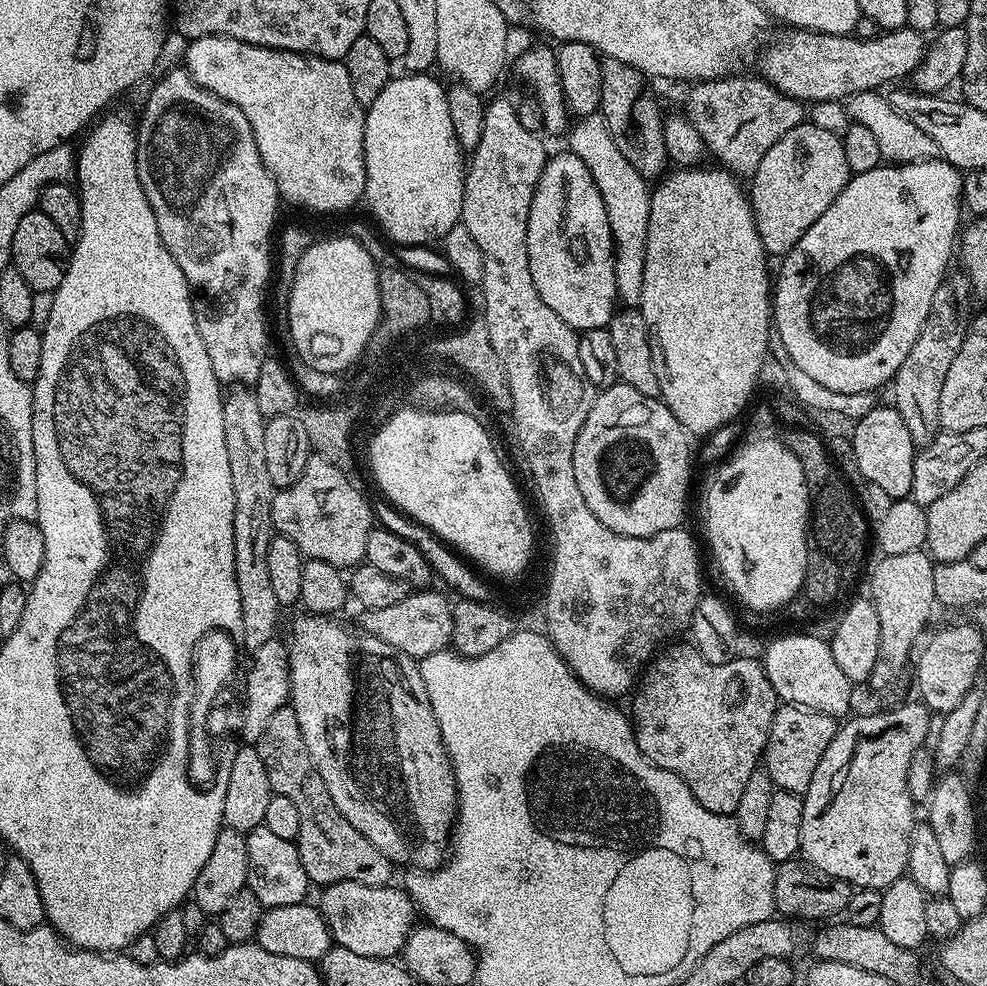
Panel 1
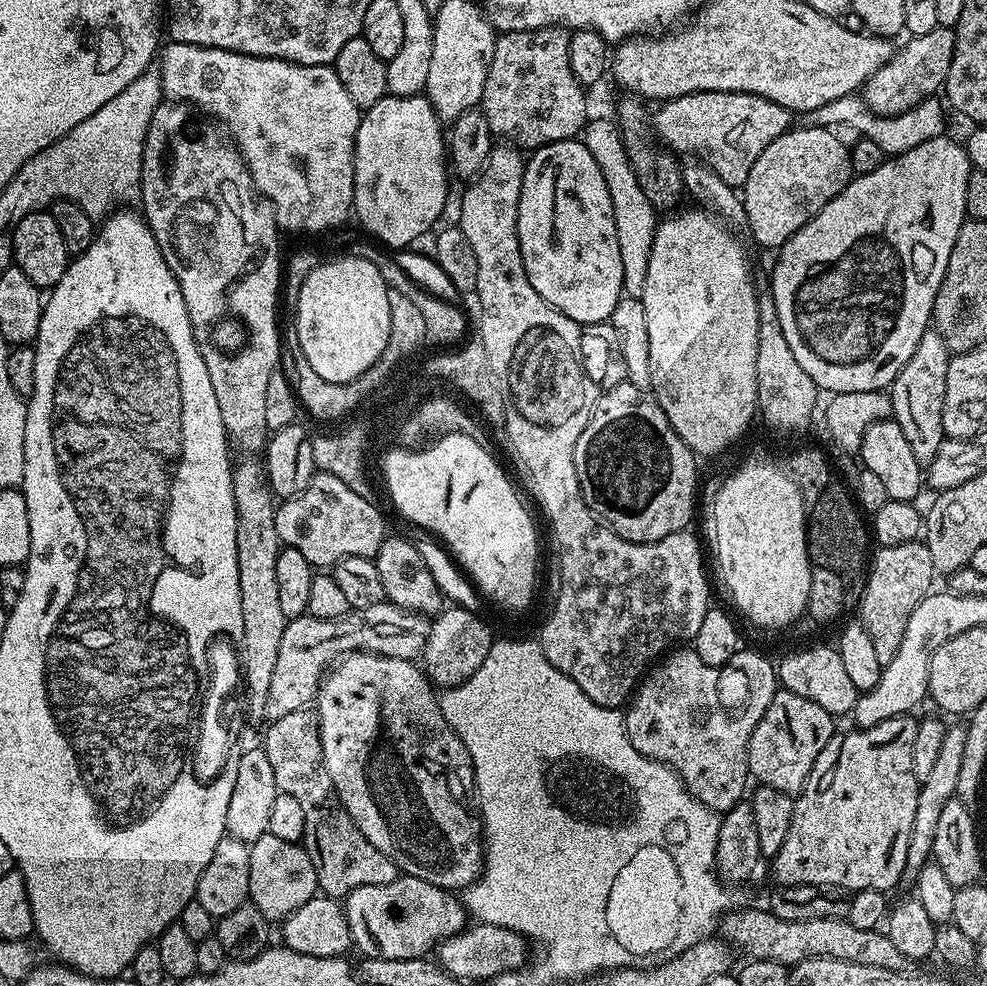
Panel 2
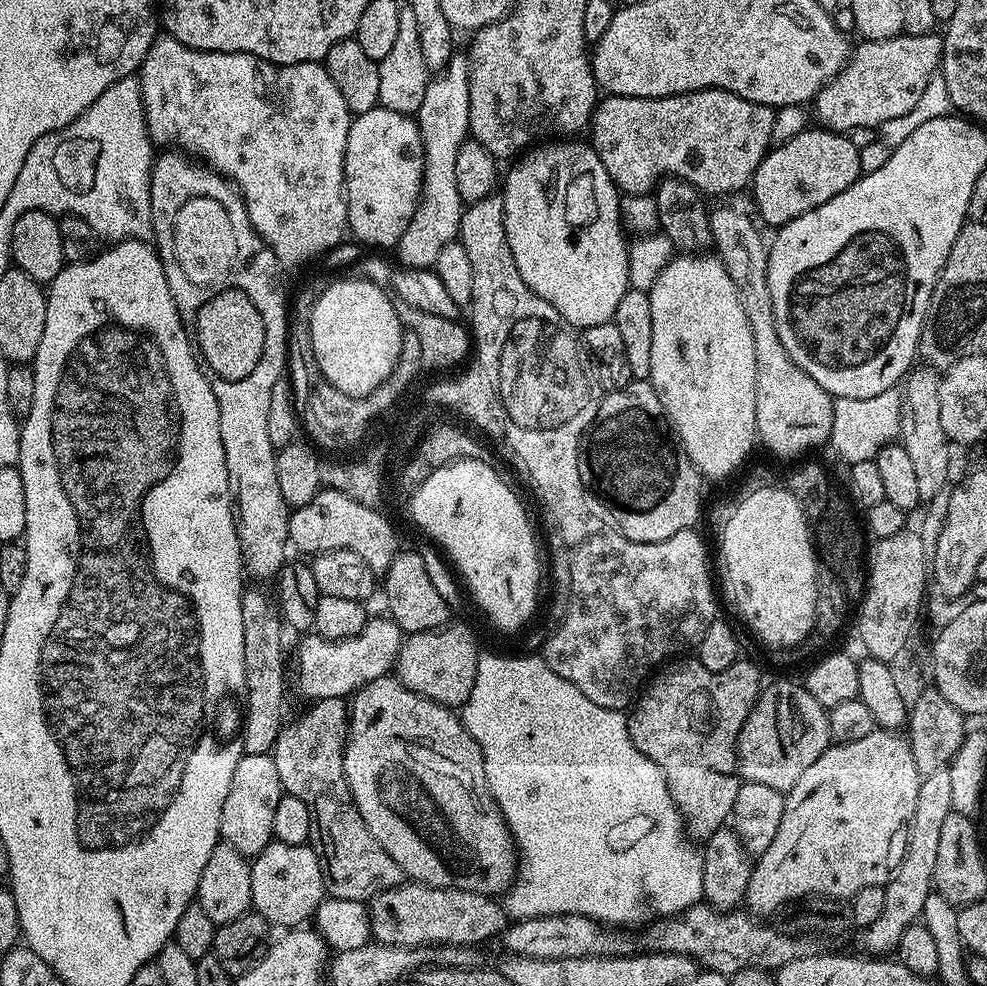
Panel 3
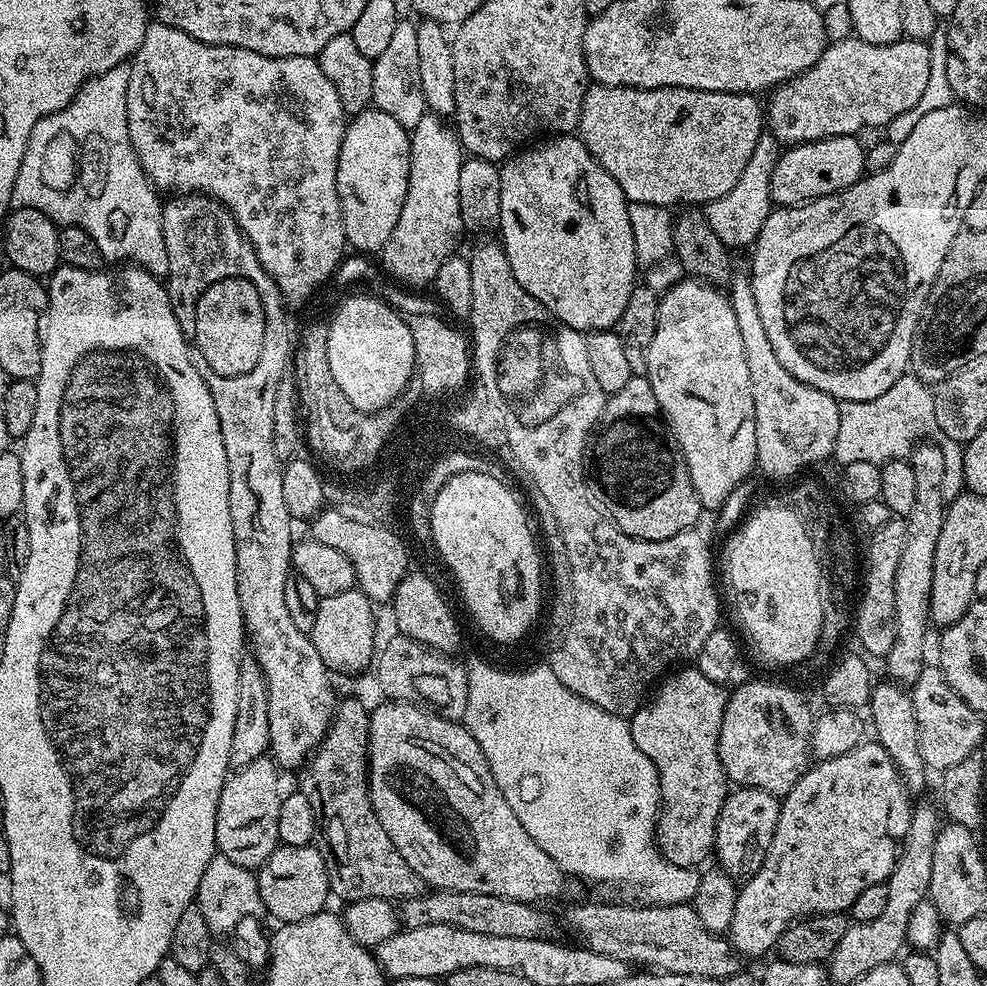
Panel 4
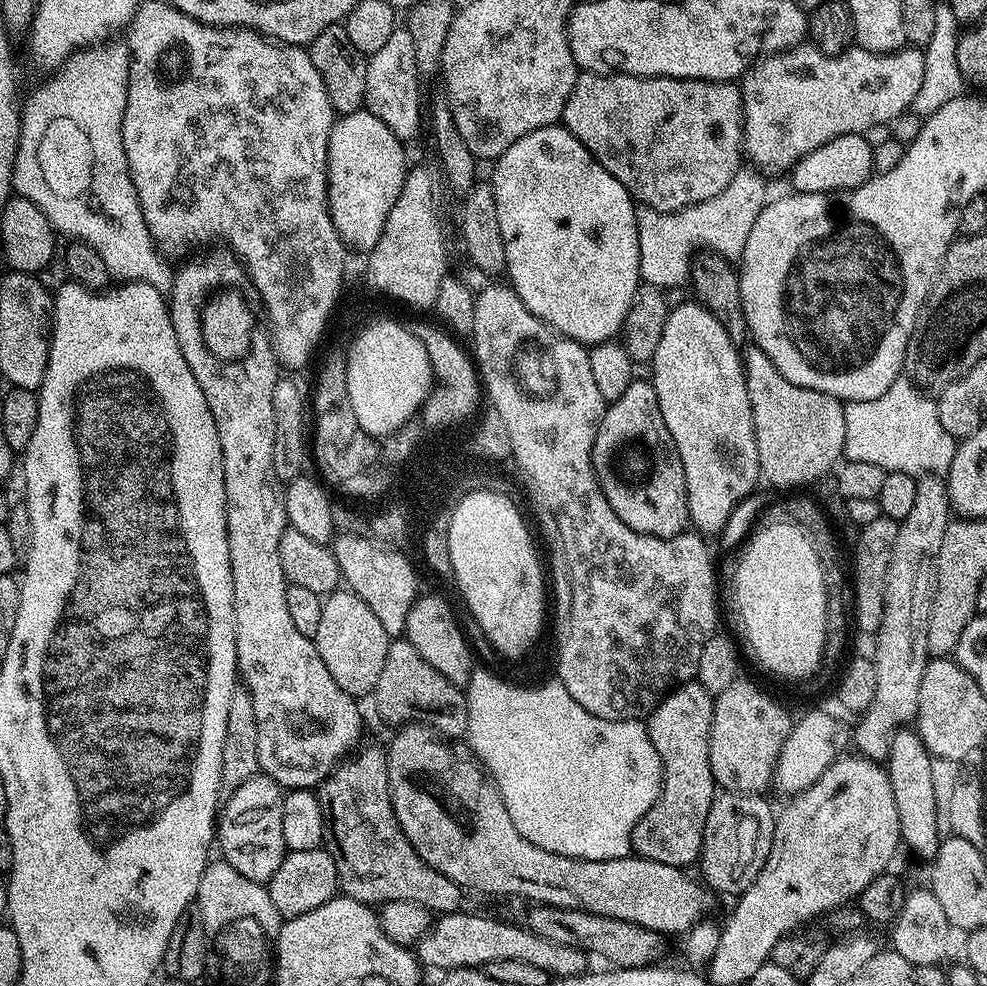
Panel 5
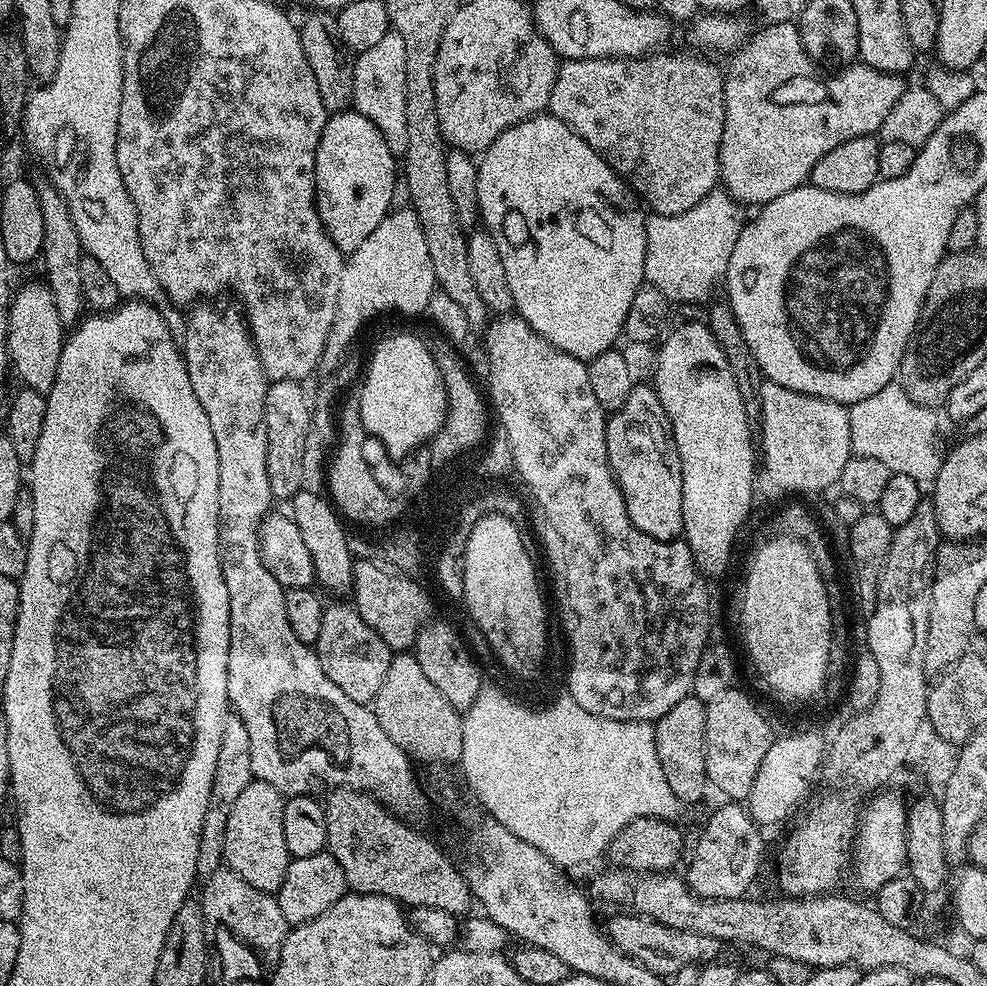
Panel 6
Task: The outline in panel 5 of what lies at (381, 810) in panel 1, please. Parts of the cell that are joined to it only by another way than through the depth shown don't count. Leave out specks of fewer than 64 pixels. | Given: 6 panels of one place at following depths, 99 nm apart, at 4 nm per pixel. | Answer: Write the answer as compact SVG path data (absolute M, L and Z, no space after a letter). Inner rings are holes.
M409 722L403 725L397 732L400 733L389 744L386 744L386 751L388 753L390 802L392 803L394 814L398 818L398 826L402 830L402 834L406 834L410 846L414 846L418 858L422 858L422 862L426 862L426 866L438 870L438 874L446 874L446 878L450 878L450 882L454 882L461 890L473 888L476 892L489 892L492 896L521 896L522 899L528 900L527 902L531 902L532 904L549 904L555 908L582 910L583 912L598 914L606 918L618 918L622 922L637 924L646 930L654 930L661 934L669 934L668 932L687 934L695 924L709 915L708 911L711 910L712 899L714 899L713 893L703 883L697 882L695 884L687 876L689 873L685 869L666 866L666 862L654 862L635 854L629 854L622 858L614 858L613 860L579 860L578 858L563 856L562 854L554 854L550 850L542 850L538 846L534 846L534 842L522 838L522 834L518 834L514 822L510 822L510 812L506 810L499 790L492 783L488 773L484 771L480 761L476 759L476 755L472 753L472 749L468 747L467 743L453 742L451 739L445 738L441 733L437 732L435 727L429 726L424 722Z

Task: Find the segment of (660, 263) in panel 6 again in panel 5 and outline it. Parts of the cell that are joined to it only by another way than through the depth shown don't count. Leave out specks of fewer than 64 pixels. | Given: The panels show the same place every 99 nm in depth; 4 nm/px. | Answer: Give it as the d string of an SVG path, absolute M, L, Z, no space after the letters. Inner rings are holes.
M742 166L721 194L692 207L678 212L662 212L639 205L636 225L639 227L641 281L661 290L669 290L682 283L685 285L691 277L692 258L699 250L716 252L731 260L739 259L758 214L770 198L763 179L765 177L755 167Z

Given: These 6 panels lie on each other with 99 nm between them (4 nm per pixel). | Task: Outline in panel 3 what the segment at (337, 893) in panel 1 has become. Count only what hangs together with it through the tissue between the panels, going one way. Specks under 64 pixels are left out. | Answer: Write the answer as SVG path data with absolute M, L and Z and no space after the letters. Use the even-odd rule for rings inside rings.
M405 882L373 896L368 909L372 935L379 943L403 948L477 946L501 935L506 927L504 905L499 899L470 890L435 888Z

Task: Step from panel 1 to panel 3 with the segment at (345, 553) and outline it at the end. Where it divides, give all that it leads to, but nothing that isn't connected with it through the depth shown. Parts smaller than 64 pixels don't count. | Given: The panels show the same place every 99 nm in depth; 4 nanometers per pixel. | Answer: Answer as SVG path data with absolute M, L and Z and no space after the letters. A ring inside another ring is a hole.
M321 487L320 492L314 494L310 502L306 502L306 506L291 509L288 517L288 539L291 547L296 547L300 552L308 552L307 554L329 552L335 548L354 550L362 554L362 562L366 562L372 572L387 572L398 551L392 534L388 531L392 522L373 515L370 506L352 504L350 500L345 500L345 497L346 494L339 493L338 490Z

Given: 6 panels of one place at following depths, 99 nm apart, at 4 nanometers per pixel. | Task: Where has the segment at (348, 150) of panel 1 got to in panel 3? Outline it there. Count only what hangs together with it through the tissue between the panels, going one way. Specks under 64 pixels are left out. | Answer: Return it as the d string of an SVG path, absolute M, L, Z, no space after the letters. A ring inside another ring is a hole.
M167 34L161 35L146 54L144 63L138 69L140 90L144 103L144 117L148 123L148 135L157 145L169 140L169 145L183 150L187 155L205 163L214 171L232 181L248 211L254 230L274 250L278 262L285 269L300 268L311 262L315 256L323 257L325 253L345 239L348 228L348 207L344 197L344 159L346 158L346 138L354 119L349 112L334 78L324 69L323 63L314 64L272 64L250 54L241 52L203 52L188 48L182 42Z

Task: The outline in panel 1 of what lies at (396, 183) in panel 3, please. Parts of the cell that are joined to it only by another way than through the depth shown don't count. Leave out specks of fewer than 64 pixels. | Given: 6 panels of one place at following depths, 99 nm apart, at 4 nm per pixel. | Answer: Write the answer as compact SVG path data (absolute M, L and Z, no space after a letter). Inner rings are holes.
M400 74L400 77L398 76L389 79L382 94L378 94L378 98L374 98L374 102L366 108L364 200L372 211L373 218L371 219L393 245L428 246L433 242L443 241L444 235L454 225L460 223L466 152L460 147L458 138L454 134L454 125L450 122L450 106L445 85L440 85L432 74Z

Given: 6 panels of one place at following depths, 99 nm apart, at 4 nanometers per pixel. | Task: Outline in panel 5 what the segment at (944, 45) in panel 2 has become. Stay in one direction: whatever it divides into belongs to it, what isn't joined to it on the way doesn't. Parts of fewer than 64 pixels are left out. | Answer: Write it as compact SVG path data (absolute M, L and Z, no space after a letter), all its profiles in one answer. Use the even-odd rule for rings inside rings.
M805 42L788 49L786 52L774 52L770 56L765 56L757 60L756 63L744 73L742 79L739 81L740 97L742 98L742 106L744 107L743 155L747 157L747 159L749 156L749 158L753 160L749 161L751 161L761 173L787 173L803 156L810 154L810 150L818 150L818 146L826 146L826 142L830 142L842 134L854 134L855 132L864 134L870 126L888 124L889 122L895 121L897 117L905 115L905 113L911 109L914 98L922 86L922 77L925 70L926 62L924 61L924 53L916 46L905 46L899 48L897 52L871 52L859 46L849 46L836 56L828 56L821 48L817 48L815 44Z

